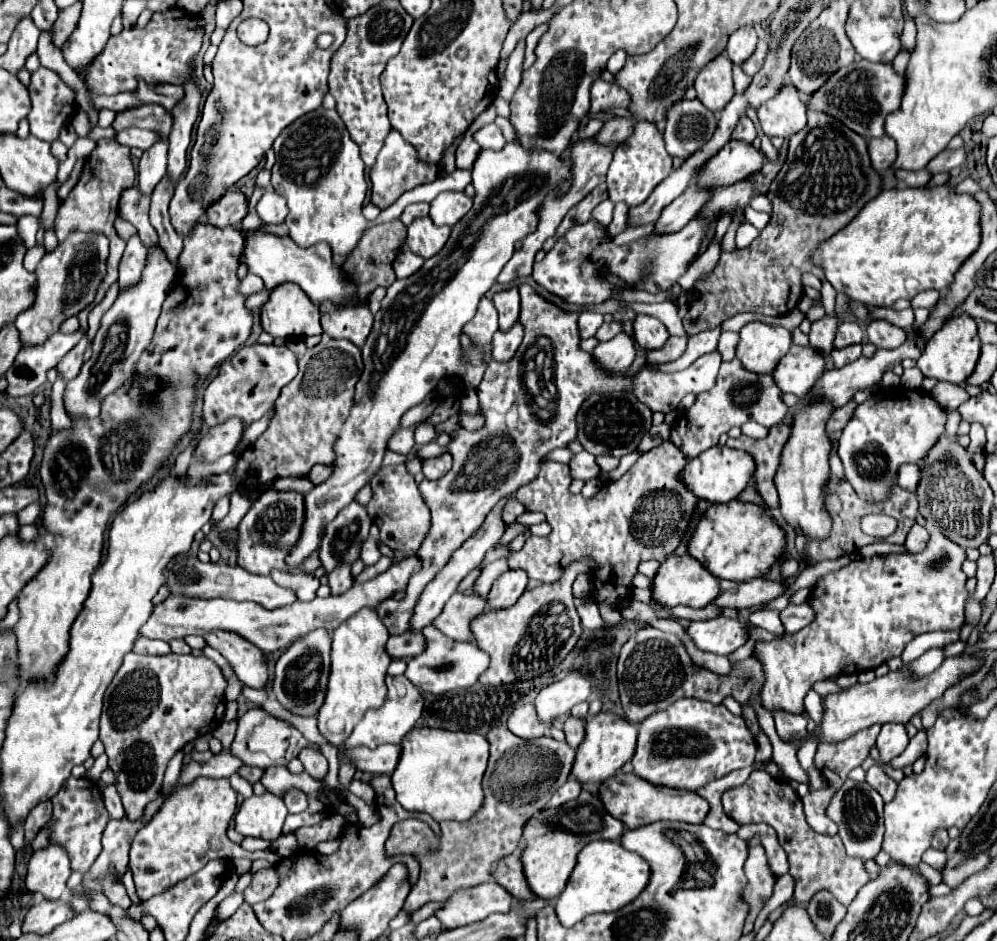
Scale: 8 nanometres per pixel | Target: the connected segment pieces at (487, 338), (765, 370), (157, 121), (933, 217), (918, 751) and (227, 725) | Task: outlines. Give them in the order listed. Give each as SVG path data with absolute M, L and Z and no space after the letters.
M481 298L477 314L463 326L463 332L475 342L487 358L491 358L491 338L497 330L497 310L489 298Z
M749 322L739 330L739 334L737 358L745 370L755 374L771 374L791 348L791 332L783 326Z
M145 104L139 108L119 112L113 122L113 128L115 130L145 128L155 134L163 134L163 138L167 138L173 128L173 116L171 116L171 112L163 110L163 106L159 106L159 104Z
M953 184L883 190L833 238L819 244L813 262L821 264L825 278L837 292L867 306L891 306L897 300L911 300L915 292L949 292L957 270L981 244L981 204L971 194L959 194Z
M919 730L919 732L909 740L909 746L905 748L905 752L903 752L897 760L893 758L891 766L893 766L893 768L903 768L903 766L907 766L907 764L913 764L917 758L921 758L921 756L925 754L925 750L927 750L927 736L925 736L923 730Z
M233 720L233 722L221 722L221 724L215 728L213 736L215 736L217 740L221 740L223 749L231 746L231 742L233 742L233 738L235 738L235 728L237 728L237 722L235 722L235 720Z

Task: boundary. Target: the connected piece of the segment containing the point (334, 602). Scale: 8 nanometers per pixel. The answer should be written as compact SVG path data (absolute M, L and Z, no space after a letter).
M417 554L405 556L403 560L393 562L393 566L385 570L383 574L379 574L377 578L363 584L353 584L347 590L347 594L315 598L311 602L297 600L289 606L281 606L275 610L267 610L255 602L231 602L223 598L203 600L203 598L189 598L185 594L169 594L163 602L155 604L149 620L141 626L139 636L171 642L171 640L183 640L185 636L191 636L191 634L205 636L213 630L225 630L225 632L235 632L247 638L259 650L263 650L265 654L271 654L271 652L291 646L297 638L309 634L311 630L325 628L333 632L337 626L341 626L347 618L351 618L351 614L357 614L361 608L379 606L383 600L393 598L397 592L405 592L409 578L417 574L419 570L421 570L421 558Z

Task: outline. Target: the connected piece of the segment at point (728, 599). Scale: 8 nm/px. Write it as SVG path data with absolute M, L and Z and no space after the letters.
M753 578L749 582L741 582L733 590L721 590L721 594L713 602L721 608L751 608L781 596L785 590L787 588L781 582L771 582L767 578Z

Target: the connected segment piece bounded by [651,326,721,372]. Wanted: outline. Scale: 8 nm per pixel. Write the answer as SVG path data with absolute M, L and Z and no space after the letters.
M717 326L713 330L699 332L699 334L689 338L689 344L687 344L687 350L685 350L683 358L675 360L675 362L669 362L669 364L651 364L651 368L659 370L659 372L677 372L677 370L689 368L699 356L703 356L703 354L717 348L719 336L721 336L721 326Z

